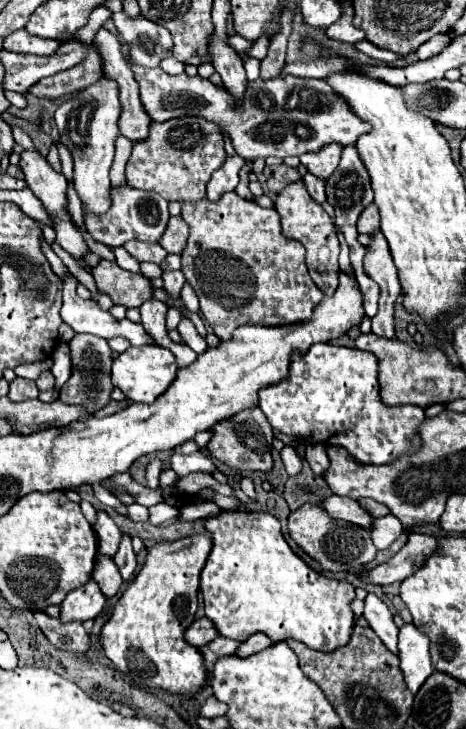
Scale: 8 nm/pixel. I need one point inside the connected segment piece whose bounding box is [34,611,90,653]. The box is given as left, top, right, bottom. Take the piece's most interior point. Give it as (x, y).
(67, 636)

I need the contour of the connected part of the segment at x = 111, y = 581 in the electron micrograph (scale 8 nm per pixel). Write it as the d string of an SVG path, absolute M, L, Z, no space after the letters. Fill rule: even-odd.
M104 555L98 557L92 579L98 583L98 587L100 587L100 591L104 593L106 599L114 597L118 593L120 585L122 585L122 577L120 577L114 561L110 557L104 557Z

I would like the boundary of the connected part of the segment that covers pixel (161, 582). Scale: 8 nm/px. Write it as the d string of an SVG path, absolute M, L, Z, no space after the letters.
M208 535L154 545L138 575L118 599L112 617L102 627L100 645L106 657L134 685L142 689L158 687L186 697L196 695L204 685L204 659L196 647L184 641L184 631L198 609L198 581L210 549L212 539Z

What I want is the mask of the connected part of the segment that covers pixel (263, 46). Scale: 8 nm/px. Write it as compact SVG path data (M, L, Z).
M258 39L252 47L248 47L246 51L242 51L242 53L238 53L240 55L240 59L244 61L244 59L248 59L248 57L252 57L252 59L258 59L258 61L262 61L264 57L266 57L266 51L268 51L268 39Z

